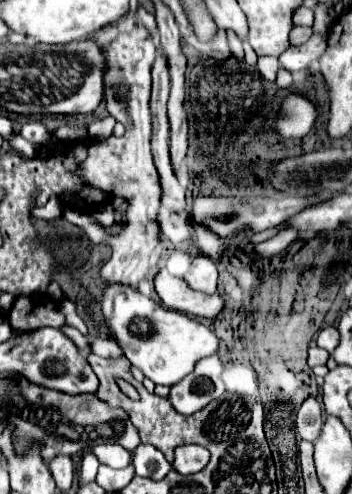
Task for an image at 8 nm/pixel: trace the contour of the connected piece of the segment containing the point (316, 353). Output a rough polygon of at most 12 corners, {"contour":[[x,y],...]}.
{"contour":[[320,347],[308,349],[310,367],[326,365],[330,353]]}

